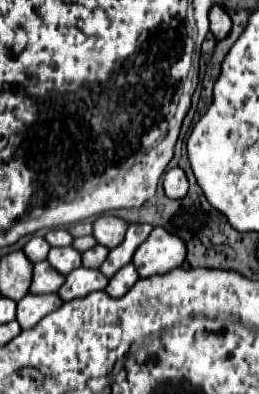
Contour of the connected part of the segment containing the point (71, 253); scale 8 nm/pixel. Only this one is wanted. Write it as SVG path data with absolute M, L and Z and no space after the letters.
M52 247L46 259L62 275L68 275L72 269L82 265L82 257L74 247Z

